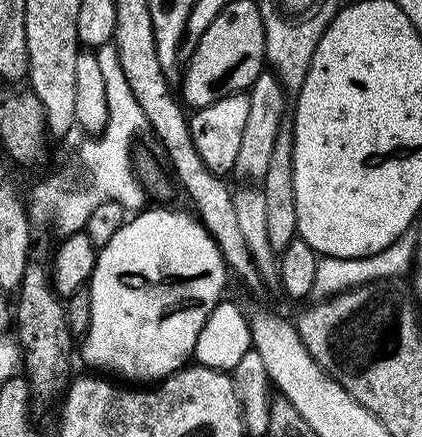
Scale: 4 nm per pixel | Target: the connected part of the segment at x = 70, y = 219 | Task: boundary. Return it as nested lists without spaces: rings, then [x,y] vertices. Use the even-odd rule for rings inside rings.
[[[101,45],[95,52],[98,59],[99,80],[104,83],[108,121],[102,131],[85,138],[80,147],[80,173],[72,167],[62,167],[40,180],[27,194],[27,213],[33,226],[54,223],[64,235],[85,230],[86,223],[98,206],[100,181],[122,181],[126,177],[126,137],[134,141],[130,133],[139,136],[138,125],[148,123],[147,116],[133,98],[129,84],[121,70],[119,56],[114,45]]]

